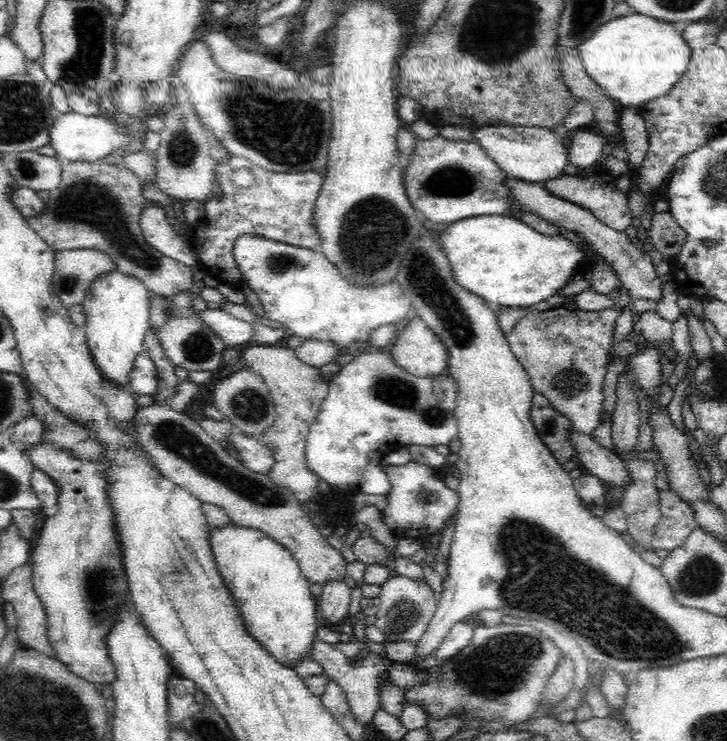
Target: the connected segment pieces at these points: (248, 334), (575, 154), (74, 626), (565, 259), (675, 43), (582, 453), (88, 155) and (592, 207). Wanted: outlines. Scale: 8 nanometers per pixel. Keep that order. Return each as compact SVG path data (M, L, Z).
M221 308L206 309L199 317L206 327L210 327L210 331L219 335L227 348L240 348L251 343L253 326L238 320Z
M581 128L571 134L571 146L567 150L568 162L588 168L601 161L608 150L606 140L602 135L596 134L594 130Z
M40 442L35 445L32 443L28 448L24 448L24 453L32 461L33 468L45 472L58 489L55 511L52 518L48 518L44 528L40 530L40 538L30 556L33 590L46 611L46 633L59 662L62 662L74 675L101 688L103 684L111 683L116 678L115 667L106 645L106 636L110 634L114 618L118 616L120 608L124 608L131 600L121 542L117 540L117 532L115 532L115 516L108 501L108 487L106 487L108 467L100 460L76 457L68 449L60 449L52 443Z
M482 215L472 218L463 218L462 220L450 223L440 227L438 232L439 243L442 247L442 252L447 256L448 264L450 265L454 280L466 290L469 290L472 294L480 297L486 305L491 307L529 307L537 302L542 302L550 296L554 296L560 288L562 288L566 281L575 273L582 270L590 270L592 262L585 259L585 254L581 248L578 248L573 242L570 242L569 238L562 235L560 236L546 236L536 232L531 226L524 224L522 221L510 216L510 215Z
M628 14L620 16L620 18L611 18L608 22L600 25L590 35L590 38L586 38L578 46L578 54L584 71L599 88L605 91L605 95L613 98L622 106L639 108L644 105L644 102L651 102L672 89L672 86L688 70L692 51L684 41L680 28L674 30L672 24L660 22L656 18L646 18L642 14Z
M572 428L569 443L574 447L575 456L582 466L600 480L622 489L631 481L625 462L614 451L600 446L591 435Z
M69 111L67 114L57 114L56 122L49 130L52 148L56 150L55 158L62 165L66 162L102 161L110 153L122 149L124 152L139 153L144 150L143 142L134 140L119 128L104 114L87 116Z
M562 174L560 178L545 181L542 186L554 196L588 209L600 222L603 222L606 226L618 232L625 232L626 228L630 227L632 224L637 224L636 219L630 212L625 194L616 188L613 179L605 176L595 179L587 177L568 177Z

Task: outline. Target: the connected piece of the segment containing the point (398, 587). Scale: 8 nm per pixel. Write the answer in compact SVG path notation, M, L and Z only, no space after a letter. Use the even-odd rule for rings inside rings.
M392 573L388 580L380 586L379 600L380 610L374 615L373 621L376 628L379 628L385 635L386 641L410 641L416 644L435 615L439 600L434 595L432 588L427 582L415 582L408 577Z

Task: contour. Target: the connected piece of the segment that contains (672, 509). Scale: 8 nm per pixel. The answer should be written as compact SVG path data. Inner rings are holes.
M659 491L661 518L651 541L655 550L672 551L684 545L697 523L693 509L672 491Z

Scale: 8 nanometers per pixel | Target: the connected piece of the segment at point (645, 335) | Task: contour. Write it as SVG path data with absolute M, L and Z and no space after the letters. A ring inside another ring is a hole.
M656 309L634 314L633 321L632 337L643 339L649 346L657 349L660 354L665 354L676 365L677 351L670 345L672 344L673 324L664 320Z

